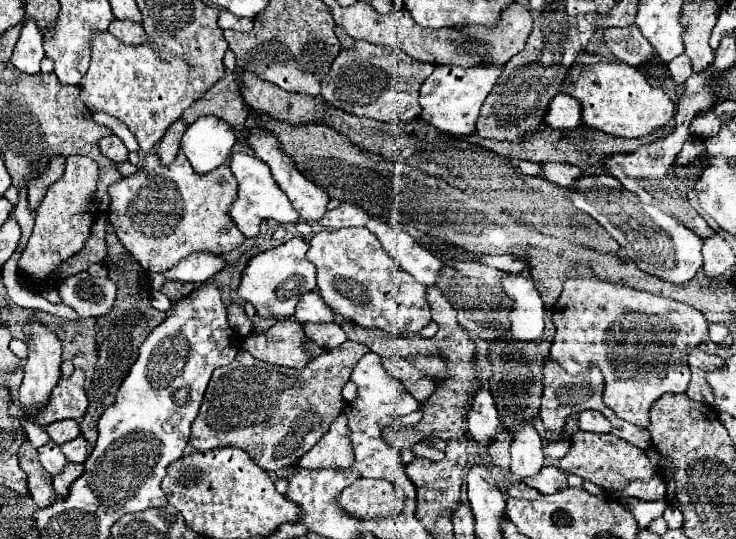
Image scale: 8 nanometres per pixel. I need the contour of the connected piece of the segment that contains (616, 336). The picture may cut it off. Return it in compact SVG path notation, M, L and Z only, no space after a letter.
M587 265L571 269L571 277L565 281L563 293L553 307L553 323L557 331L551 343L551 359L569 371L569 375L581 375L581 369L597 367L605 379L605 405L617 417L639 427L649 425L649 407L663 393L685 393L689 383L689 365L685 355L709 339L709 323L695 307L661 295L635 291L631 287L603 283Z

